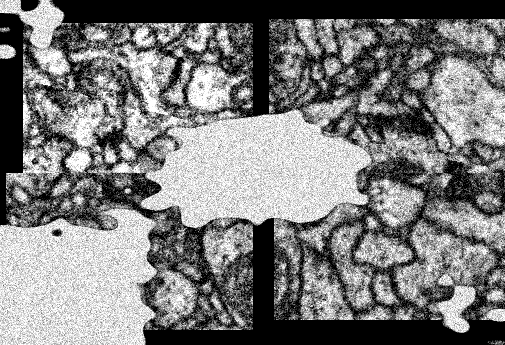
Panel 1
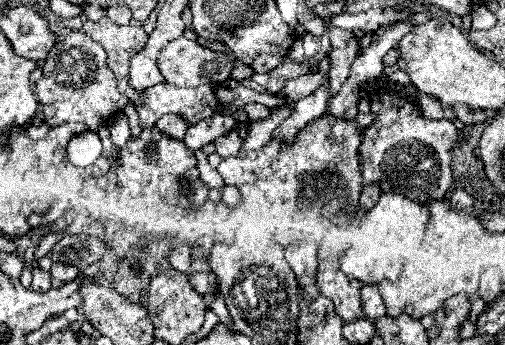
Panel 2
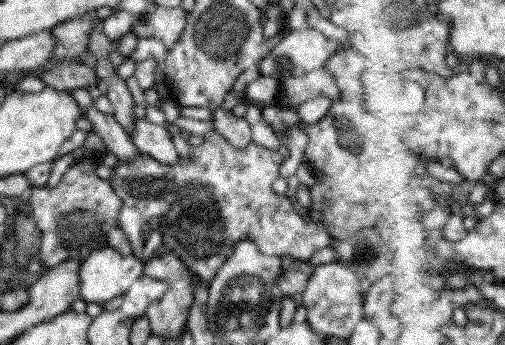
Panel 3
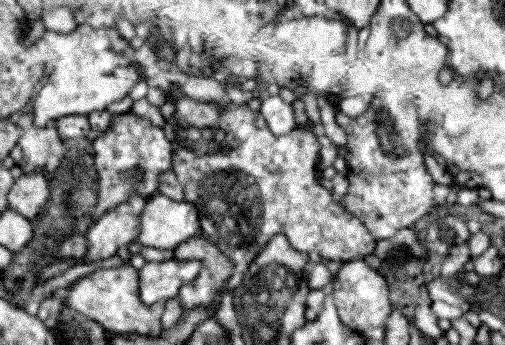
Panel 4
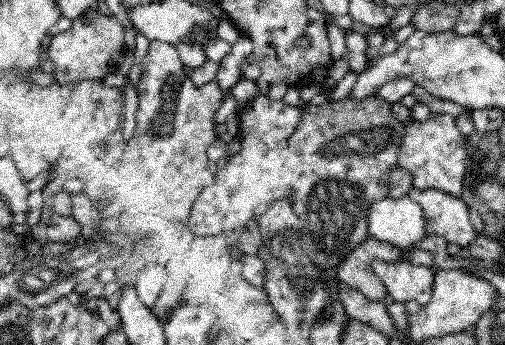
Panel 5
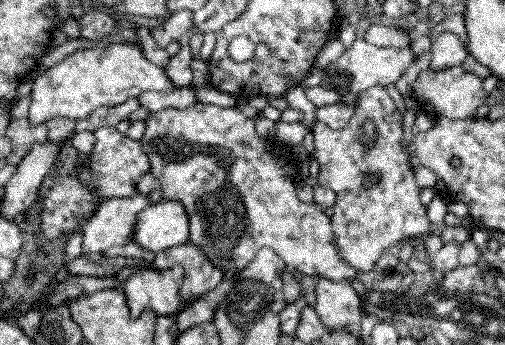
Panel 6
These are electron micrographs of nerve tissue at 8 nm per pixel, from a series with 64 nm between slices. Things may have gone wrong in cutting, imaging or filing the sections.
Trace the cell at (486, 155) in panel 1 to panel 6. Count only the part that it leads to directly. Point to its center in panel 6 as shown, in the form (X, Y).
(61, 131)

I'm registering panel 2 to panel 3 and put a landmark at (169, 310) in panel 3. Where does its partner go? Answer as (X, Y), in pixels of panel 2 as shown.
(336, 284)

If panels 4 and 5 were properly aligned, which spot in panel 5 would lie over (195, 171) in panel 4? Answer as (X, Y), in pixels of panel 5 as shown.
(371, 176)

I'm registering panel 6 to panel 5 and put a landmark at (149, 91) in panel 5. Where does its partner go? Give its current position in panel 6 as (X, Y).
(389, 135)

